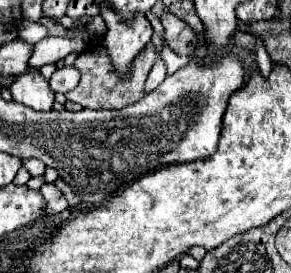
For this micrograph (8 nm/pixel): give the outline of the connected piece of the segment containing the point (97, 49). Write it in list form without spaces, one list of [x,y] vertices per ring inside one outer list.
[[[101,42],[101,44],[93,44],[93,46],[87,46],[81,54],[79,54],[79,58],[75,60],[75,68],[79,68],[79,72],[81,72],[81,82],[79,82],[79,86],[75,88],[75,90],[71,90],[71,92],[67,92],[67,100],[71,100],[71,102],[77,102],[77,104],[81,104],[83,108],[91,108],[91,110],[119,110],[119,108],[125,108],[125,106],[129,106],[129,104],[135,104],[139,98],[143,98],[143,86],[145,86],[145,74],[149,74],[149,70],[151,70],[151,66],[155,64],[155,58],[157,58],[157,54],[155,54],[155,46],[153,46],[153,42],[149,42],[147,46],[145,46],[145,50],[135,58],[135,62],[133,62],[133,70],[131,70],[131,76],[127,78],[127,80],[123,80],[121,76],[119,76],[119,72],[113,68],[113,64],[111,64],[111,58],[109,58],[109,54],[107,54],[107,48],[105,48],[105,44]]]

